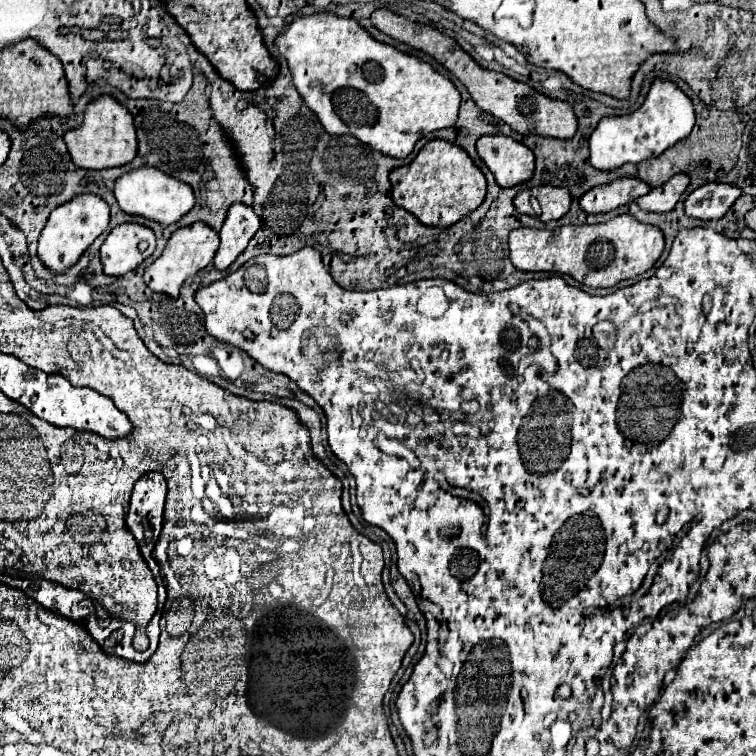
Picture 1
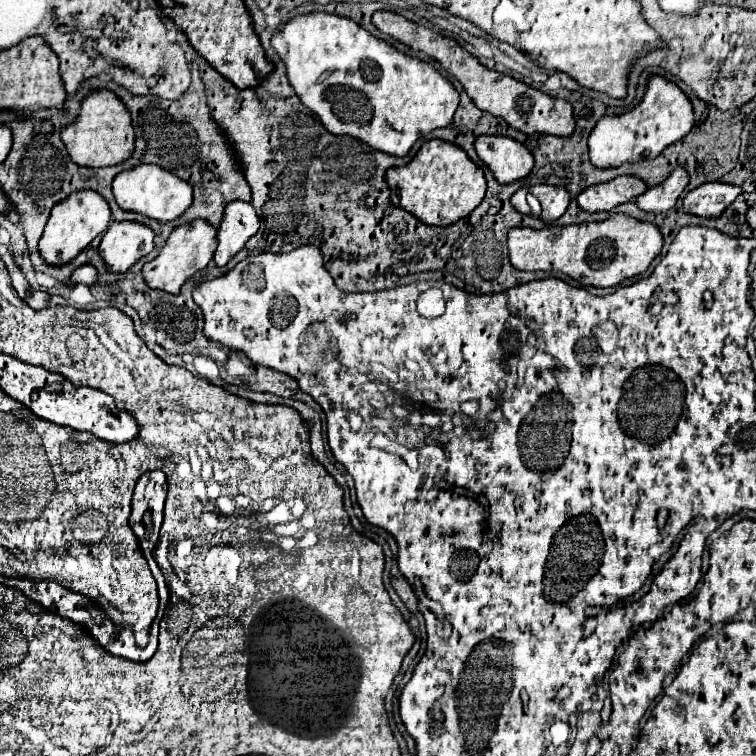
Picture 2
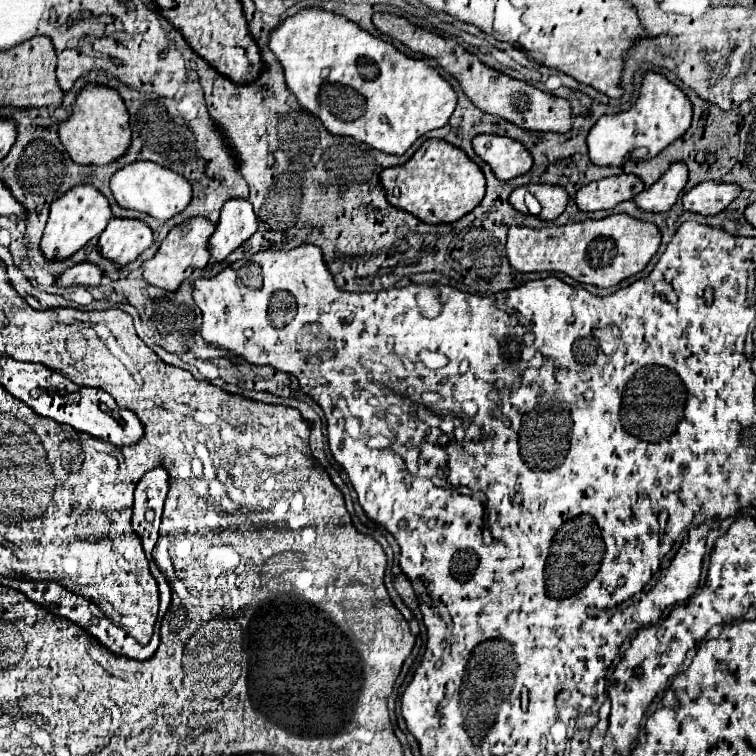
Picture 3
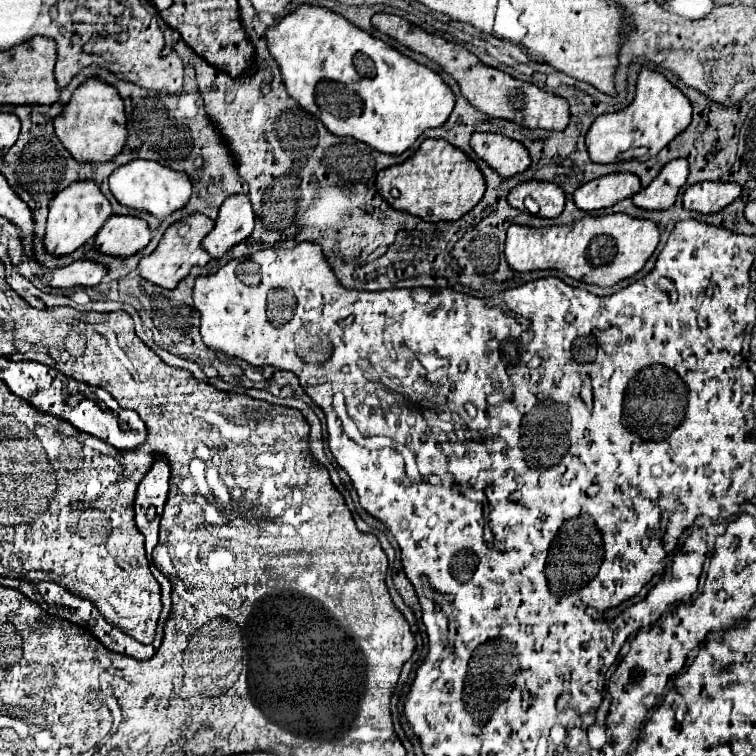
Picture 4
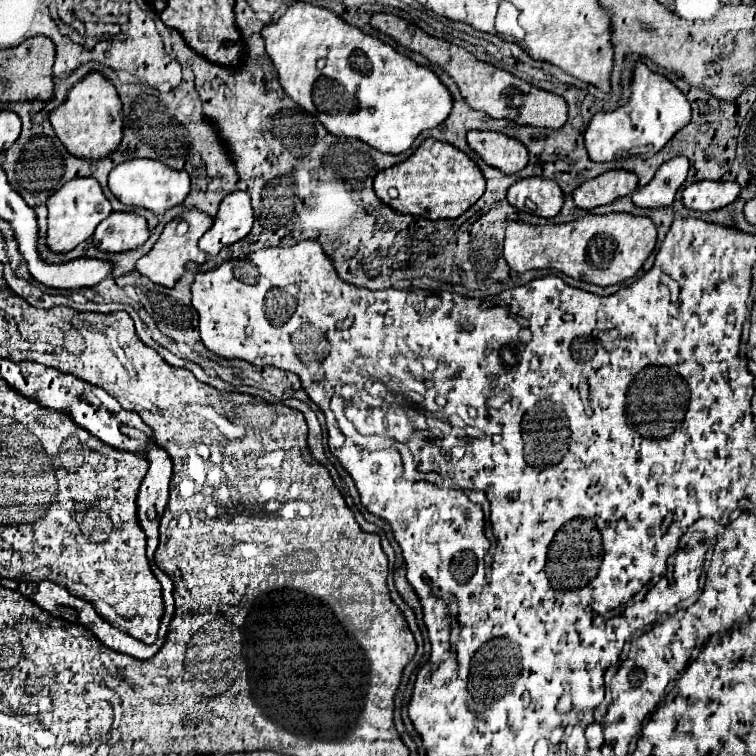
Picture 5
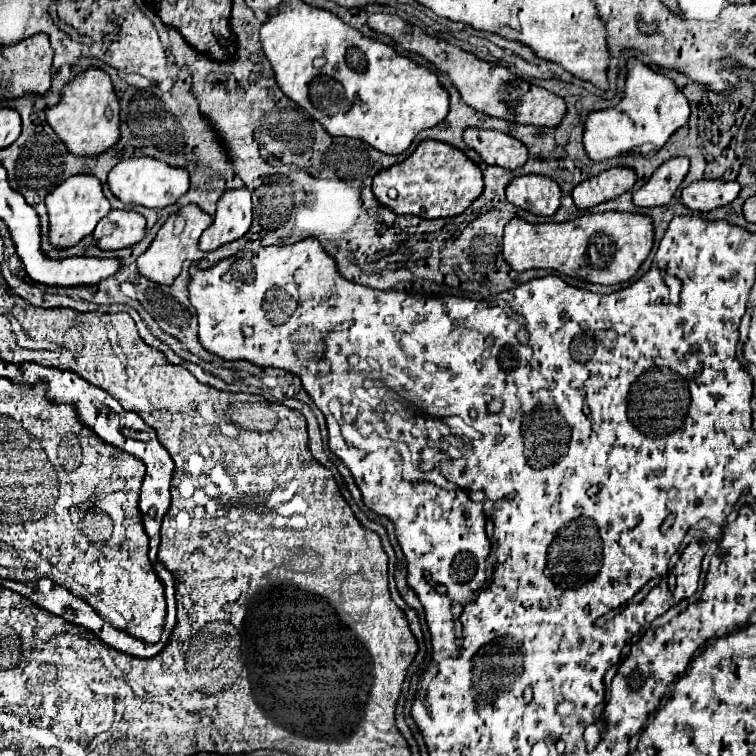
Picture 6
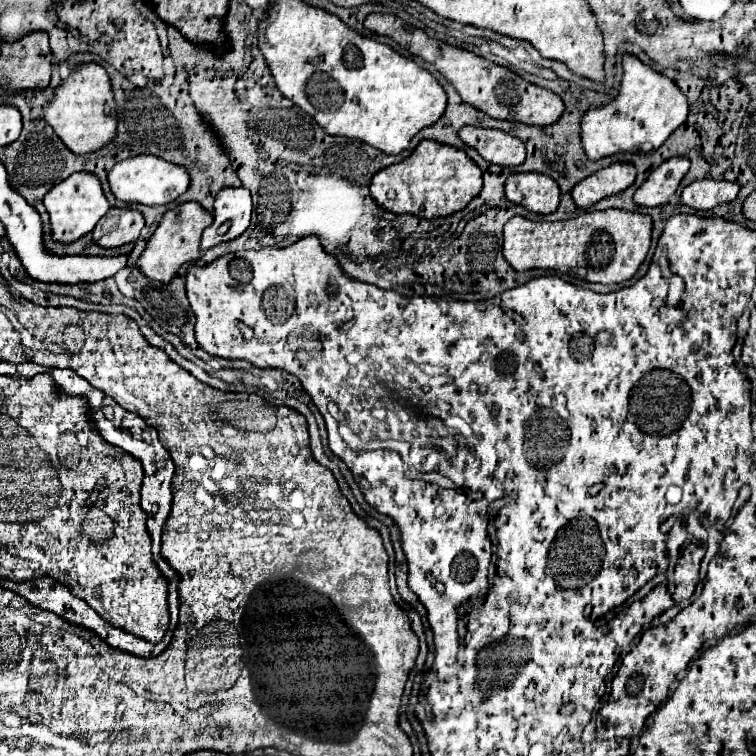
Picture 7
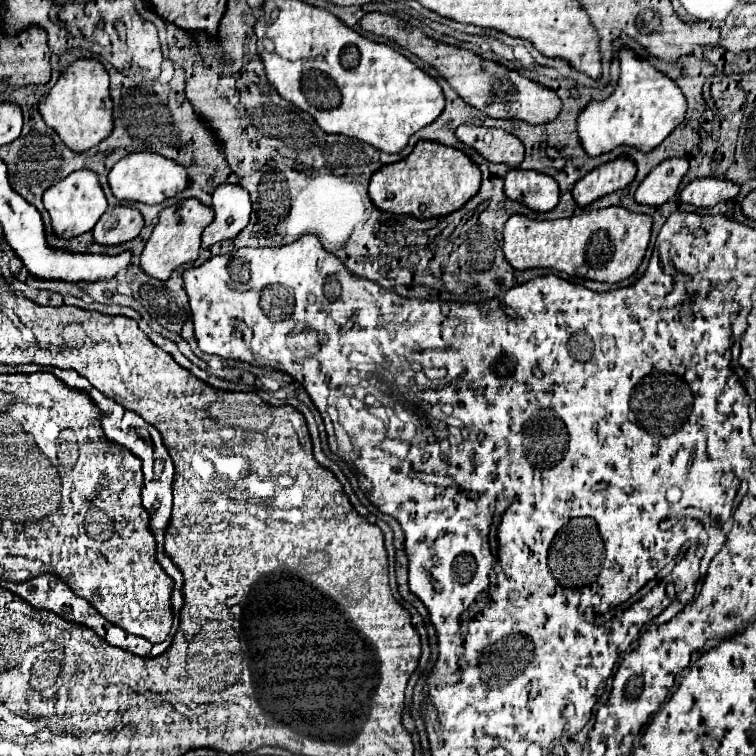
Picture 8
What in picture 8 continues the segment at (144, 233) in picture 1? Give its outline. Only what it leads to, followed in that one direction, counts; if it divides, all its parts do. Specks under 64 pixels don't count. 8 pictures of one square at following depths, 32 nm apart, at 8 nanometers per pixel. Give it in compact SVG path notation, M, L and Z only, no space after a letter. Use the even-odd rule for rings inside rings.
M116 206L110 208L94 226L94 240L104 246L116 246L134 240L142 228L144 220L136 208Z

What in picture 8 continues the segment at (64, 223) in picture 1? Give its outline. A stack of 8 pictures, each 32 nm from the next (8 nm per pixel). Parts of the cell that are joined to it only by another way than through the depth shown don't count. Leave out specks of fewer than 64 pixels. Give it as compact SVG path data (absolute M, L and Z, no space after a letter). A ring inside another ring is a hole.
M88 170L72 172L72 176L66 176L64 180L54 184L52 188L48 188L48 192L44 192L42 200L44 200L44 208L50 214L52 230L60 238L76 238L84 232L90 232L108 208L106 196L98 184L98 176Z

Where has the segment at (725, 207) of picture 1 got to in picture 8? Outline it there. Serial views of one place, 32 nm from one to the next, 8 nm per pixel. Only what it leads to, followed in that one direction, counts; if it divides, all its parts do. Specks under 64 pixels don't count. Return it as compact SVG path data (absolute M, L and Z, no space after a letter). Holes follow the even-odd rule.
M700 178L690 182L682 192L680 200L684 204L700 206L700 208L710 208L716 206L718 202L732 200L738 194L740 186L730 182L730 180L716 180L716 178Z

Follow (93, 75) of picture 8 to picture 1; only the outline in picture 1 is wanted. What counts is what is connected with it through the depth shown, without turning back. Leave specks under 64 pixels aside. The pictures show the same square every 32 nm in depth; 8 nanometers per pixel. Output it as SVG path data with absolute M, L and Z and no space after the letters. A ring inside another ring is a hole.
M102 96L94 100L92 104L88 104L82 126L76 130L68 130L64 134L64 140L74 164L86 170L104 170L104 168L124 166L138 152L138 140L136 140L132 114L110 96Z

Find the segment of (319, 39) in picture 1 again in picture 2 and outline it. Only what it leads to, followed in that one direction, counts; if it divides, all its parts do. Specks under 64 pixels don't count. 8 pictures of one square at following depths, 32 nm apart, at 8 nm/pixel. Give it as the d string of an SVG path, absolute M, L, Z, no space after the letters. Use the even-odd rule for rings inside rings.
M312 12L296 16L286 22L278 34L274 34L272 46L284 60L288 80L300 96L302 104L320 118L322 126L330 134L354 136L374 150L386 152L390 156L402 158L410 152L420 136L436 128L450 126L460 104L460 94L456 92L456 88L428 62L398 52L394 46L374 38L354 20L342 18L338 14Z

